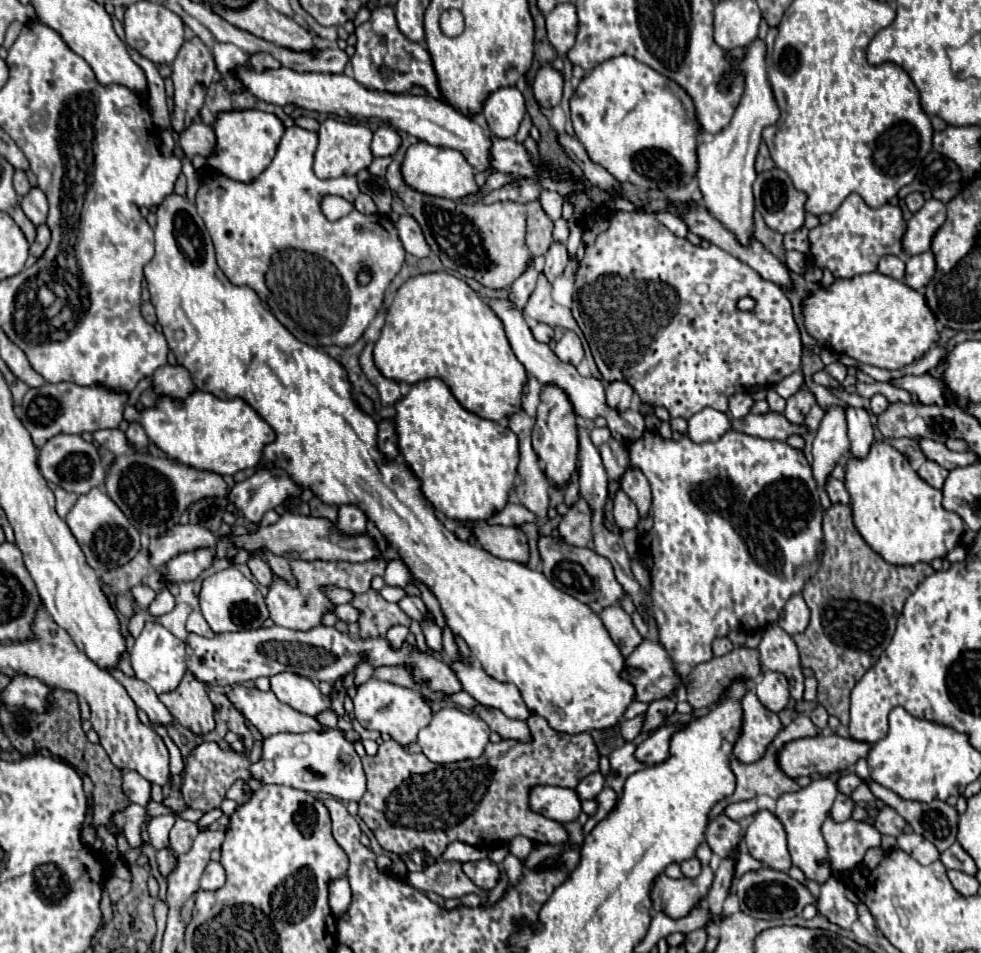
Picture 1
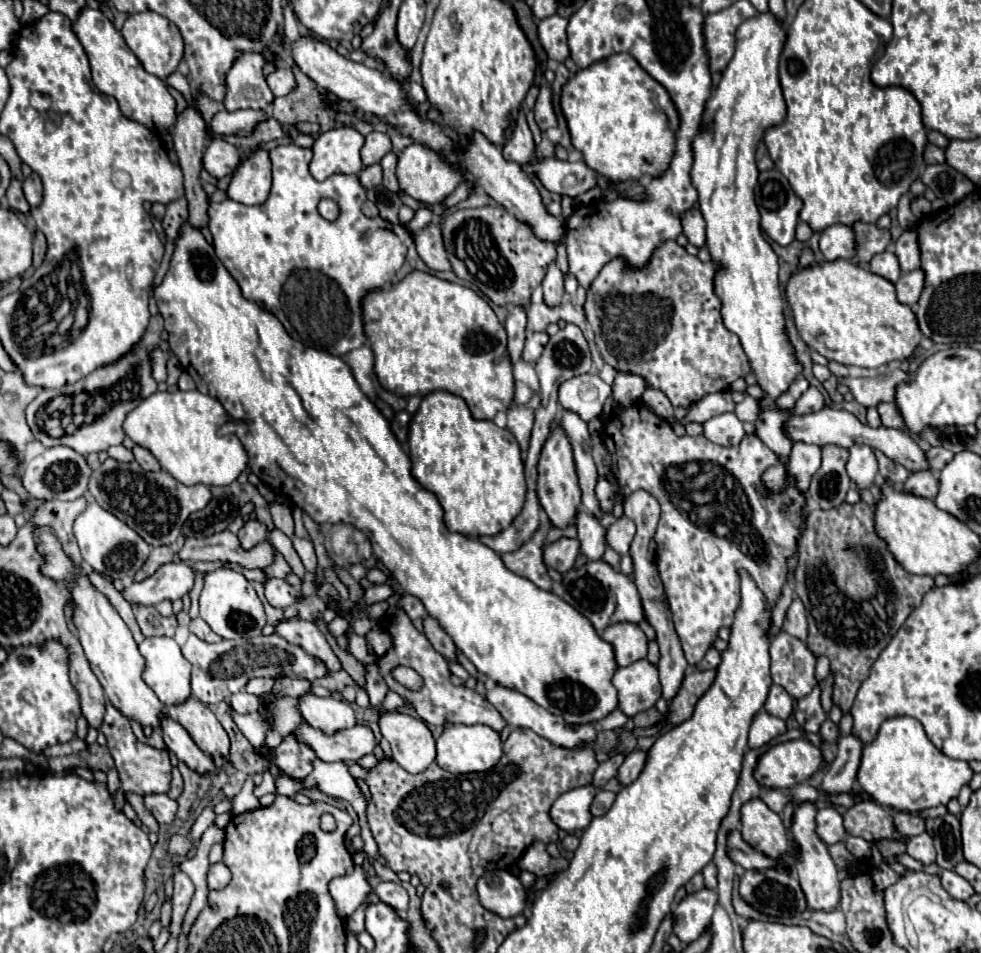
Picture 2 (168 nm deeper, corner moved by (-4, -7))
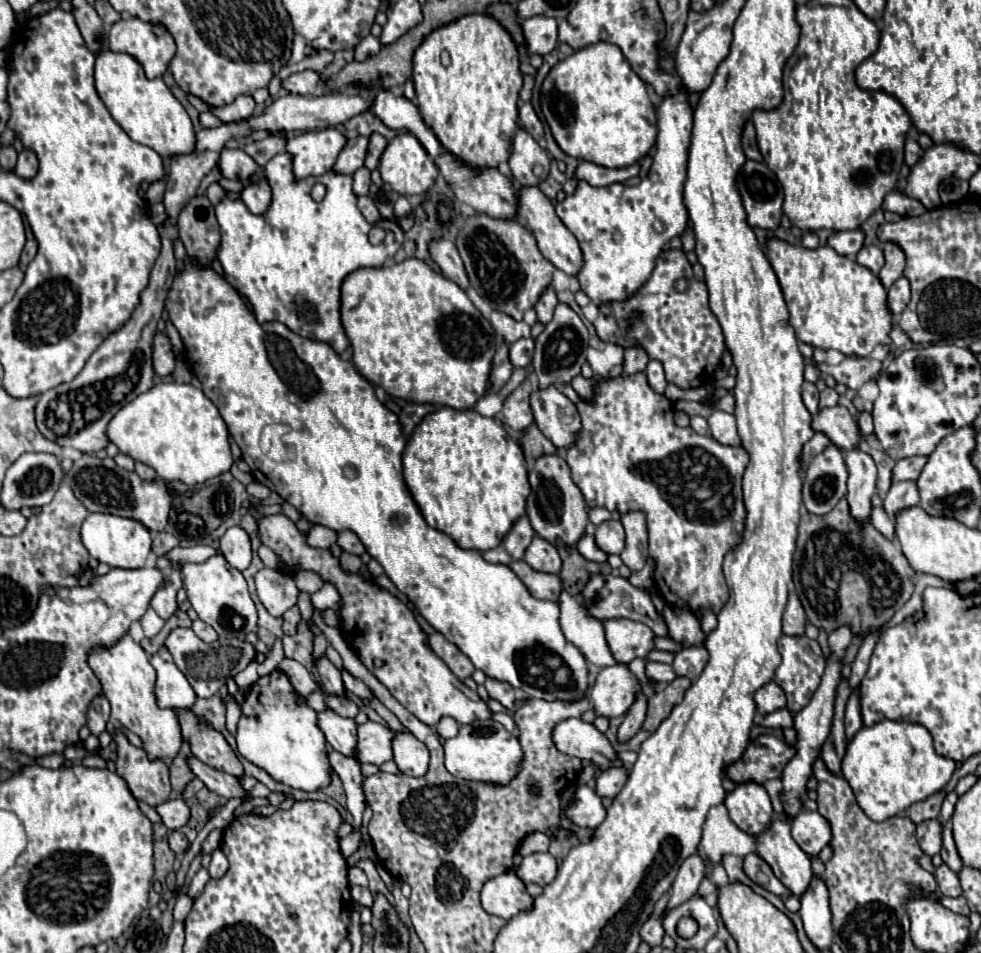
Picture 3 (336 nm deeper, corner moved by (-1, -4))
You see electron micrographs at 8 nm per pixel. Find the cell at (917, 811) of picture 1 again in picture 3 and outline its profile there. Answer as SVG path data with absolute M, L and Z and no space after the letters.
M945 824L943 826L943 850L941 850L941 858L943 862L953 870L953 872L961 872L963 864L961 864L961 858L957 854L957 848L955 848L955 842L953 842L953 834L951 834L951 826Z

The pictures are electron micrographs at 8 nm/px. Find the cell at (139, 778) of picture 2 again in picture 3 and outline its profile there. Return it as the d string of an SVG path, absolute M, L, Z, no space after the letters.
M119 730L113 738L117 740L117 774L129 784L133 796L151 808L169 800L169 766L163 760L151 762L141 748L135 748Z

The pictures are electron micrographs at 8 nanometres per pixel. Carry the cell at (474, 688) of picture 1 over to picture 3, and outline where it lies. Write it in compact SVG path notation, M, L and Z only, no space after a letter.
M567 718L553 730L555 746L581 760L589 760L595 768L607 770L611 766L623 766L611 742L593 726L581 718Z

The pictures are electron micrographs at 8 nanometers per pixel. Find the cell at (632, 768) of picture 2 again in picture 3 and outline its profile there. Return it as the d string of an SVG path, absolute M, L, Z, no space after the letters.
M623 766L623 768L609 768L605 772L601 772L597 776L597 784L595 784L595 792L601 796L601 798L615 798L617 792L621 792L621 788L625 786L627 782L627 774L629 770Z

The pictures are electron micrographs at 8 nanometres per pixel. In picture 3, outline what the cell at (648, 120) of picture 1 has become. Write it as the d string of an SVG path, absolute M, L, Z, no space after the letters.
M597 42L559 60L541 84L539 102L555 142L567 156L573 156L577 160L589 160L605 168L625 168L639 162L655 144L657 128L655 120L651 118L655 112L645 82L631 70L623 52L615 44Z

